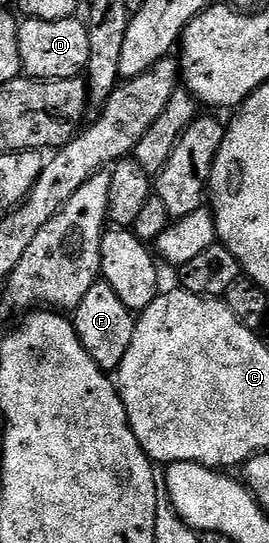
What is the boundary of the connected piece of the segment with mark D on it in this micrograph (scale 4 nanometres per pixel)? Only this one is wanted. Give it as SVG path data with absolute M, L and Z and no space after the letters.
M25 18L19 24L18 53L23 74L30 79L75 79L83 76L90 61L88 24L79 18L46 21Z

